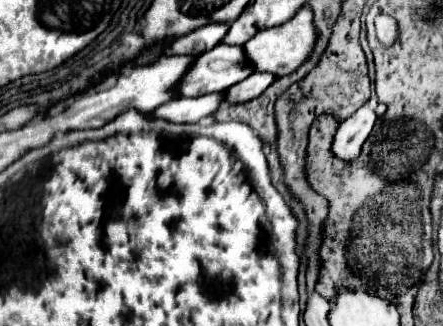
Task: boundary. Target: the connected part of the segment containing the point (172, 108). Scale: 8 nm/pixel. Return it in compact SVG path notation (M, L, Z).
M223 93L201 95L195 99L179 97L179 101L169 101L167 105L161 105L159 109L151 111L151 115L147 117L163 117L165 121L171 123L199 123L201 119L215 113L221 103L223 103Z

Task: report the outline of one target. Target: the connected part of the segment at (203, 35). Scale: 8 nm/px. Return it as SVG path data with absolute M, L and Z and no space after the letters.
M211 23L211 25L203 25L175 41L171 41L171 49L167 49L167 53L163 55L175 55L175 53L191 53L193 57L213 49L215 45L221 43L223 35L227 33L229 25L227 23Z

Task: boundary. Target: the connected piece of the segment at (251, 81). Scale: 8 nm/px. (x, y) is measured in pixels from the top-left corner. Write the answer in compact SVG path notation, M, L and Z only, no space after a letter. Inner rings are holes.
M251 73L247 81L241 81L239 85L233 85L227 89L227 103L243 103L259 97L271 83L275 81L273 75L269 73Z

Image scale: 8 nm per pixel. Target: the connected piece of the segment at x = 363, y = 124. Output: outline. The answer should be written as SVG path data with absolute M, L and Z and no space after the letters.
M363 105L349 119L345 119L339 125L337 135L333 139L333 147L331 147L333 155L341 161L355 161L361 153L363 143L371 135L375 119L377 115L371 109L371 105Z

